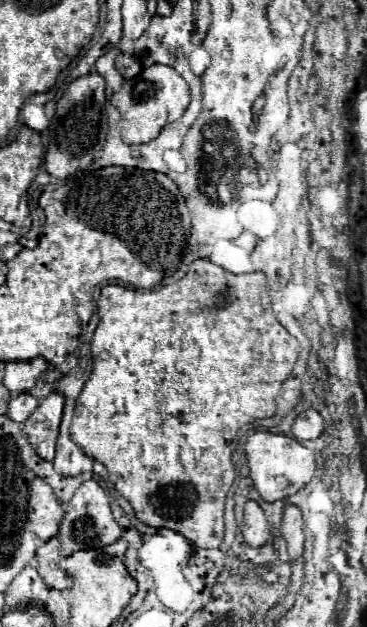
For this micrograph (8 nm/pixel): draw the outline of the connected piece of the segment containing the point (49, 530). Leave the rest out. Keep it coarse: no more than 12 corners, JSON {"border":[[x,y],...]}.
{"border":[[41,478],[31,482],[27,520],[41,540],[59,534],[63,506]]}

